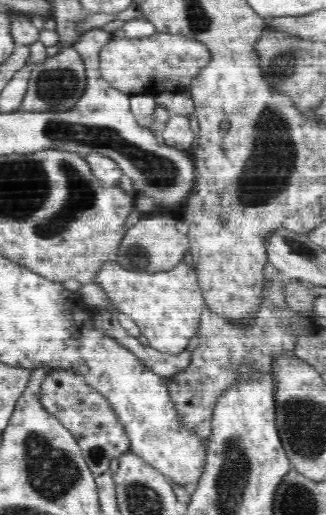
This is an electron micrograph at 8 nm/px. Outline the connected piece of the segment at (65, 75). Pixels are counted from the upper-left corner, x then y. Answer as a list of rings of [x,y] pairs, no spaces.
[[[65,47],[55,56],[45,57],[27,77],[27,88],[19,110],[23,112],[69,112],[85,96],[89,86],[83,55],[75,47]]]

